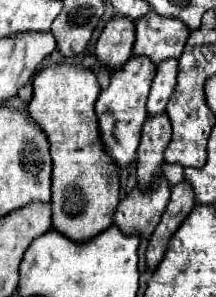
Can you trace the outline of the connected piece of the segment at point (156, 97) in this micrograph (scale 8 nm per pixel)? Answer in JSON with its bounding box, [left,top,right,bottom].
[147,61,177,115]

